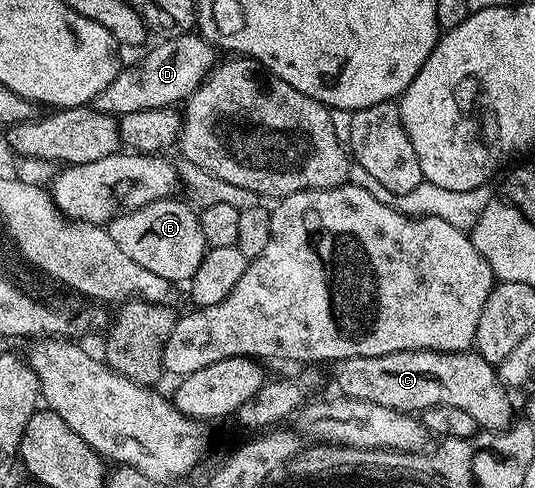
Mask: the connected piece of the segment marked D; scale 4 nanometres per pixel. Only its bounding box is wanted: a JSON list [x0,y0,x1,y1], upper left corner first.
[92,32,216,116]

